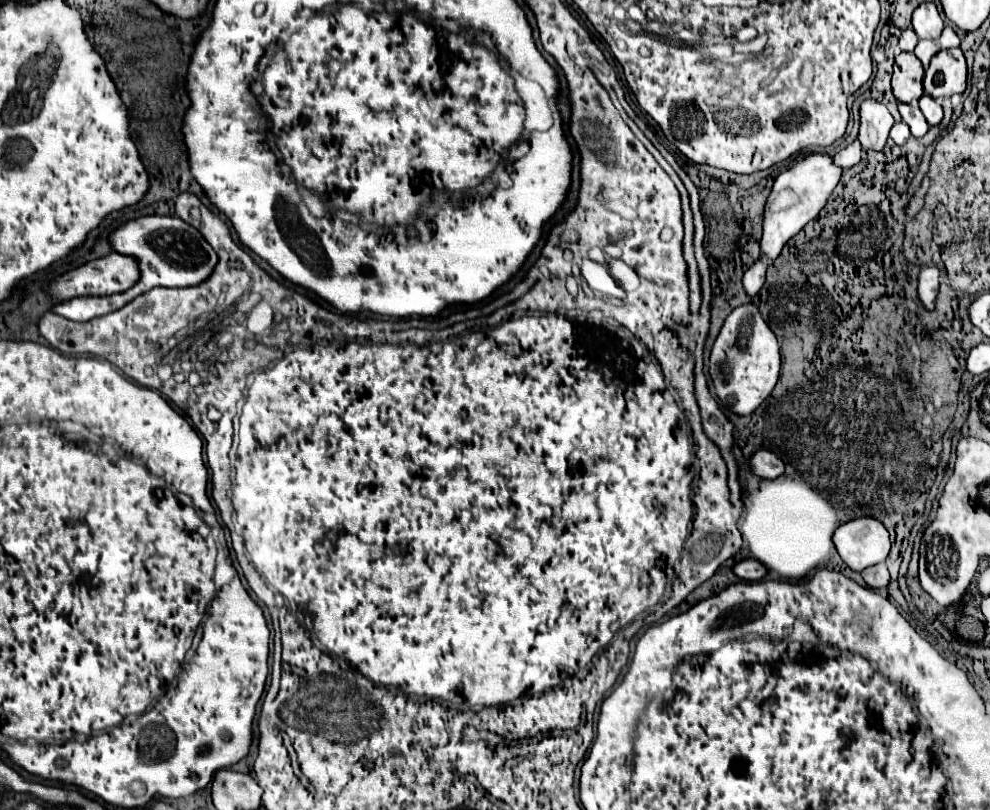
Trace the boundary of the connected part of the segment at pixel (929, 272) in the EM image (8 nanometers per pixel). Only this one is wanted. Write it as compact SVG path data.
M923 268L919 274L919 300L925 310L933 310L935 298L939 290L939 270L937 268Z

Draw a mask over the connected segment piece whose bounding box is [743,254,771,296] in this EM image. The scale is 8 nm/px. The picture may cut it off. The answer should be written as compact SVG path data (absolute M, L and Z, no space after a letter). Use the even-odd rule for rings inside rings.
M761 254L759 260L743 274L743 286L745 286L745 290L747 290L749 296L755 296L761 290L761 286L765 284L765 274L767 274L769 264L771 262Z

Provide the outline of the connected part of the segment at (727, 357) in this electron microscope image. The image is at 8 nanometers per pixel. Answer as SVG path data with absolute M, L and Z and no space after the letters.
M755 304L737 306L727 316L711 350L709 374L721 404L743 416L751 414L775 388L779 368L781 368L779 342L773 330L763 320L759 306Z

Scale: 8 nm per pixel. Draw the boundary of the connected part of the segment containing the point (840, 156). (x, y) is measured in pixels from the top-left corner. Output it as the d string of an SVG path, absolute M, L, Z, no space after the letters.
M859 140L851 142L847 148L843 148L841 152L837 152L833 156L833 162L837 166L841 166L841 168L851 168L851 166L859 164L859 160L861 160L861 144L859 144Z

